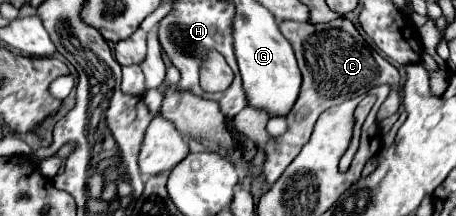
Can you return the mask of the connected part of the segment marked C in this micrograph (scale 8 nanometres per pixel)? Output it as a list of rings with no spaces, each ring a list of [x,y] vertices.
[[[344,19],[341,26],[336,26],[336,30],[329,30],[331,28],[330,24],[313,25],[309,22],[284,21],[280,24],[280,32],[294,48],[298,68],[302,72],[302,88],[294,110],[286,116],[288,132],[278,136],[276,144],[266,144],[264,148],[268,156],[264,166],[264,176],[268,184],[274,184],[286,170],[286,166],[298,156],[302,146],[310,140],[318,116],[326,108],[352,98],[354,94],[358,94],[358,90],[362,92],[380,84],[390,86],[390,94],[386,98],[386,118],[392,116],[400,106],[400,74],[396,66],[392,66],[384,56],[380,56],[372,46],[368,46],[368,42],[360,36],[360,32],[350,20]]]

